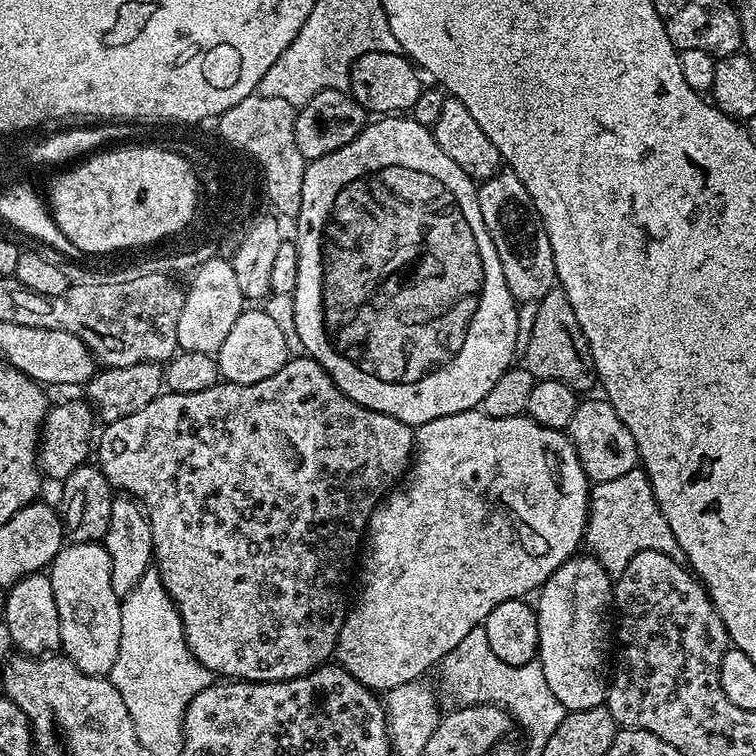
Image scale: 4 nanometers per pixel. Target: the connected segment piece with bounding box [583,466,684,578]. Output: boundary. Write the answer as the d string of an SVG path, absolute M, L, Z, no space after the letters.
M643 467L626 470L610 482L592 484L588 494L588 527L584 529L583 543L589 544L591 555L599 560L608 575L620 575L626 562L642 550L658 550L670 558L683 561L678 538L670 531L670 522L658 510L658 502L652 493L652 484Z

